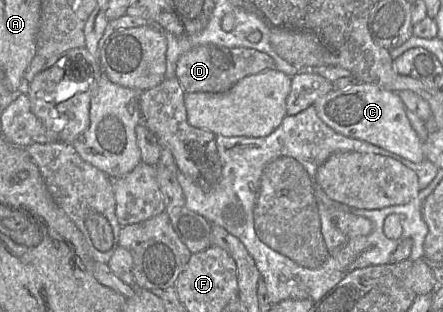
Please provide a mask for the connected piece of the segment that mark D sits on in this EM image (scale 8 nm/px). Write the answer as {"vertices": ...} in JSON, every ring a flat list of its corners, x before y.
{"vertices":[[213,43,193,47,182,54,176,65,176,78,185,93,224,93,242,78,275,69,275,62,268,54,252,48,229,48]]}

